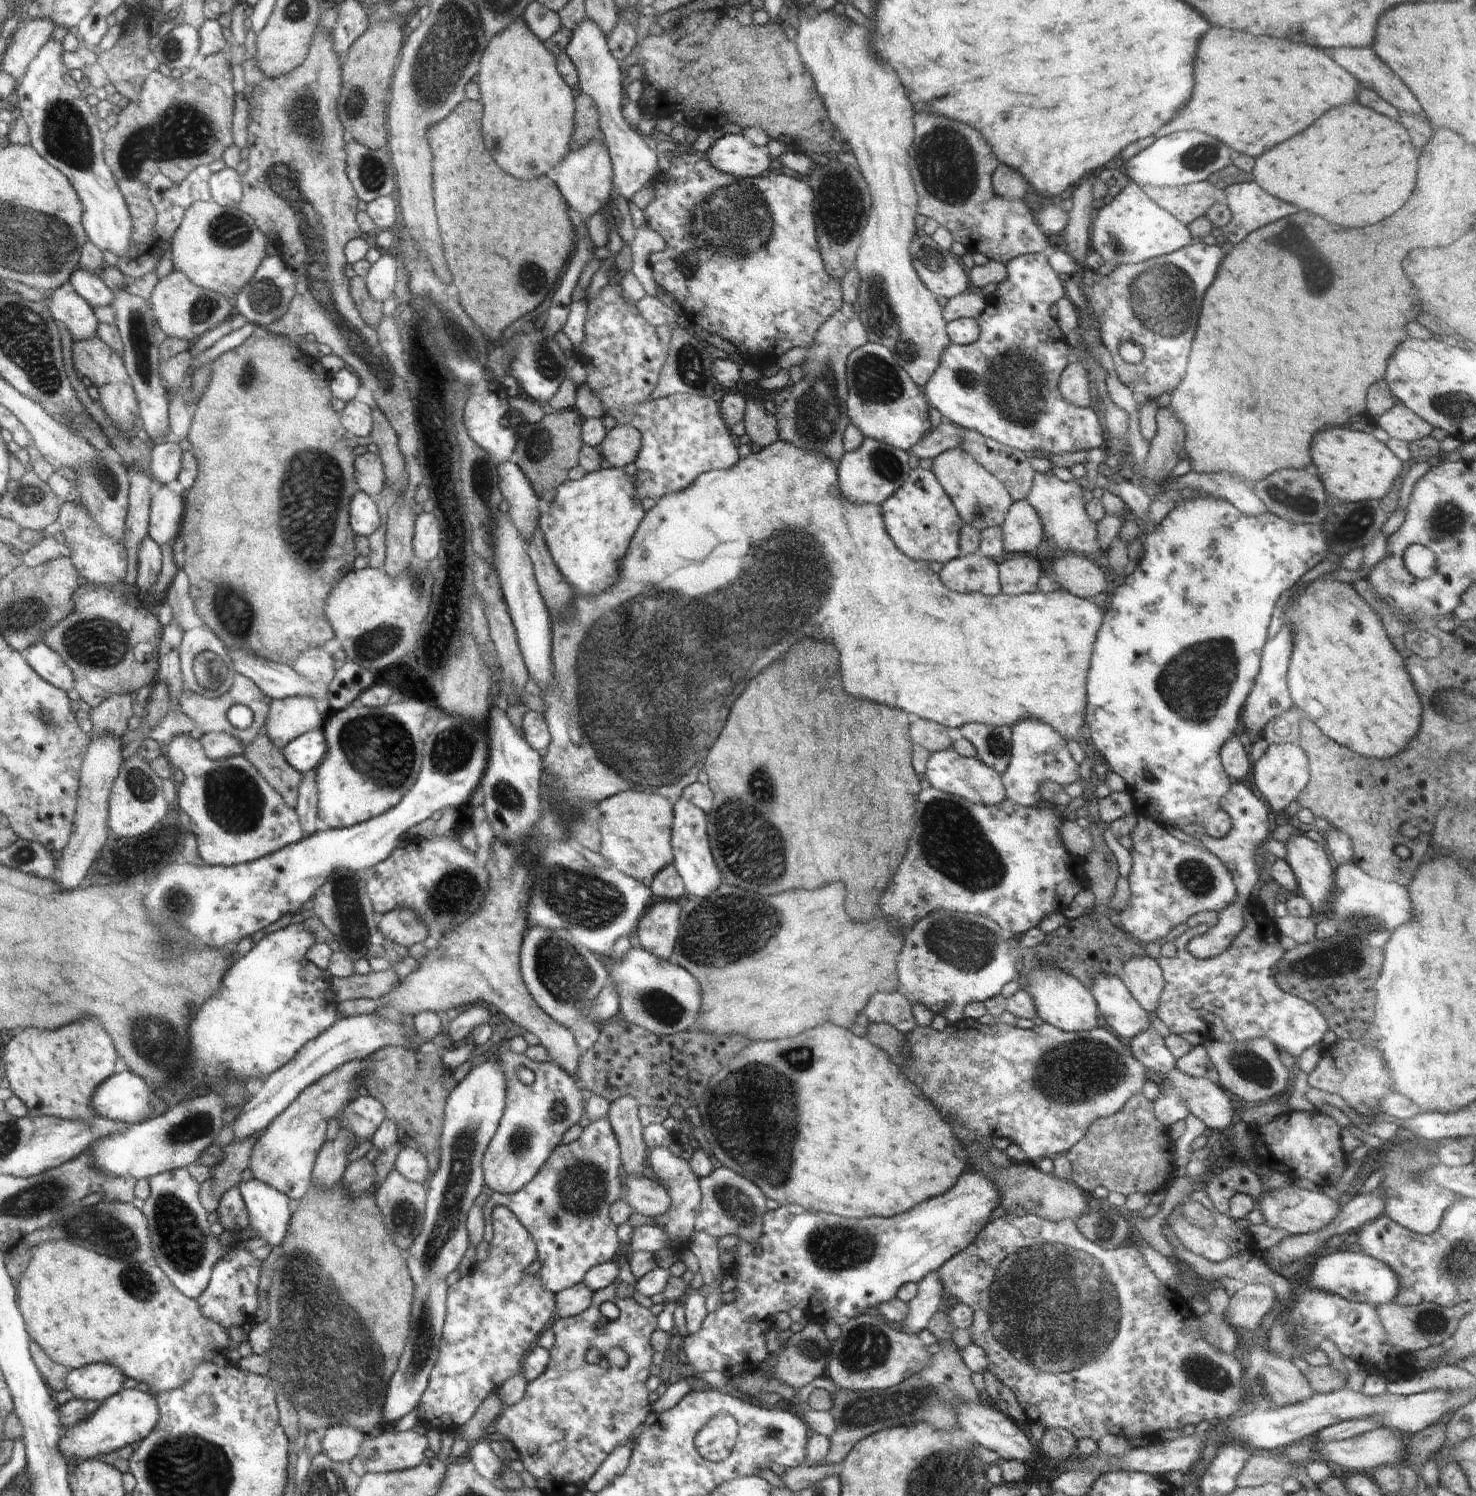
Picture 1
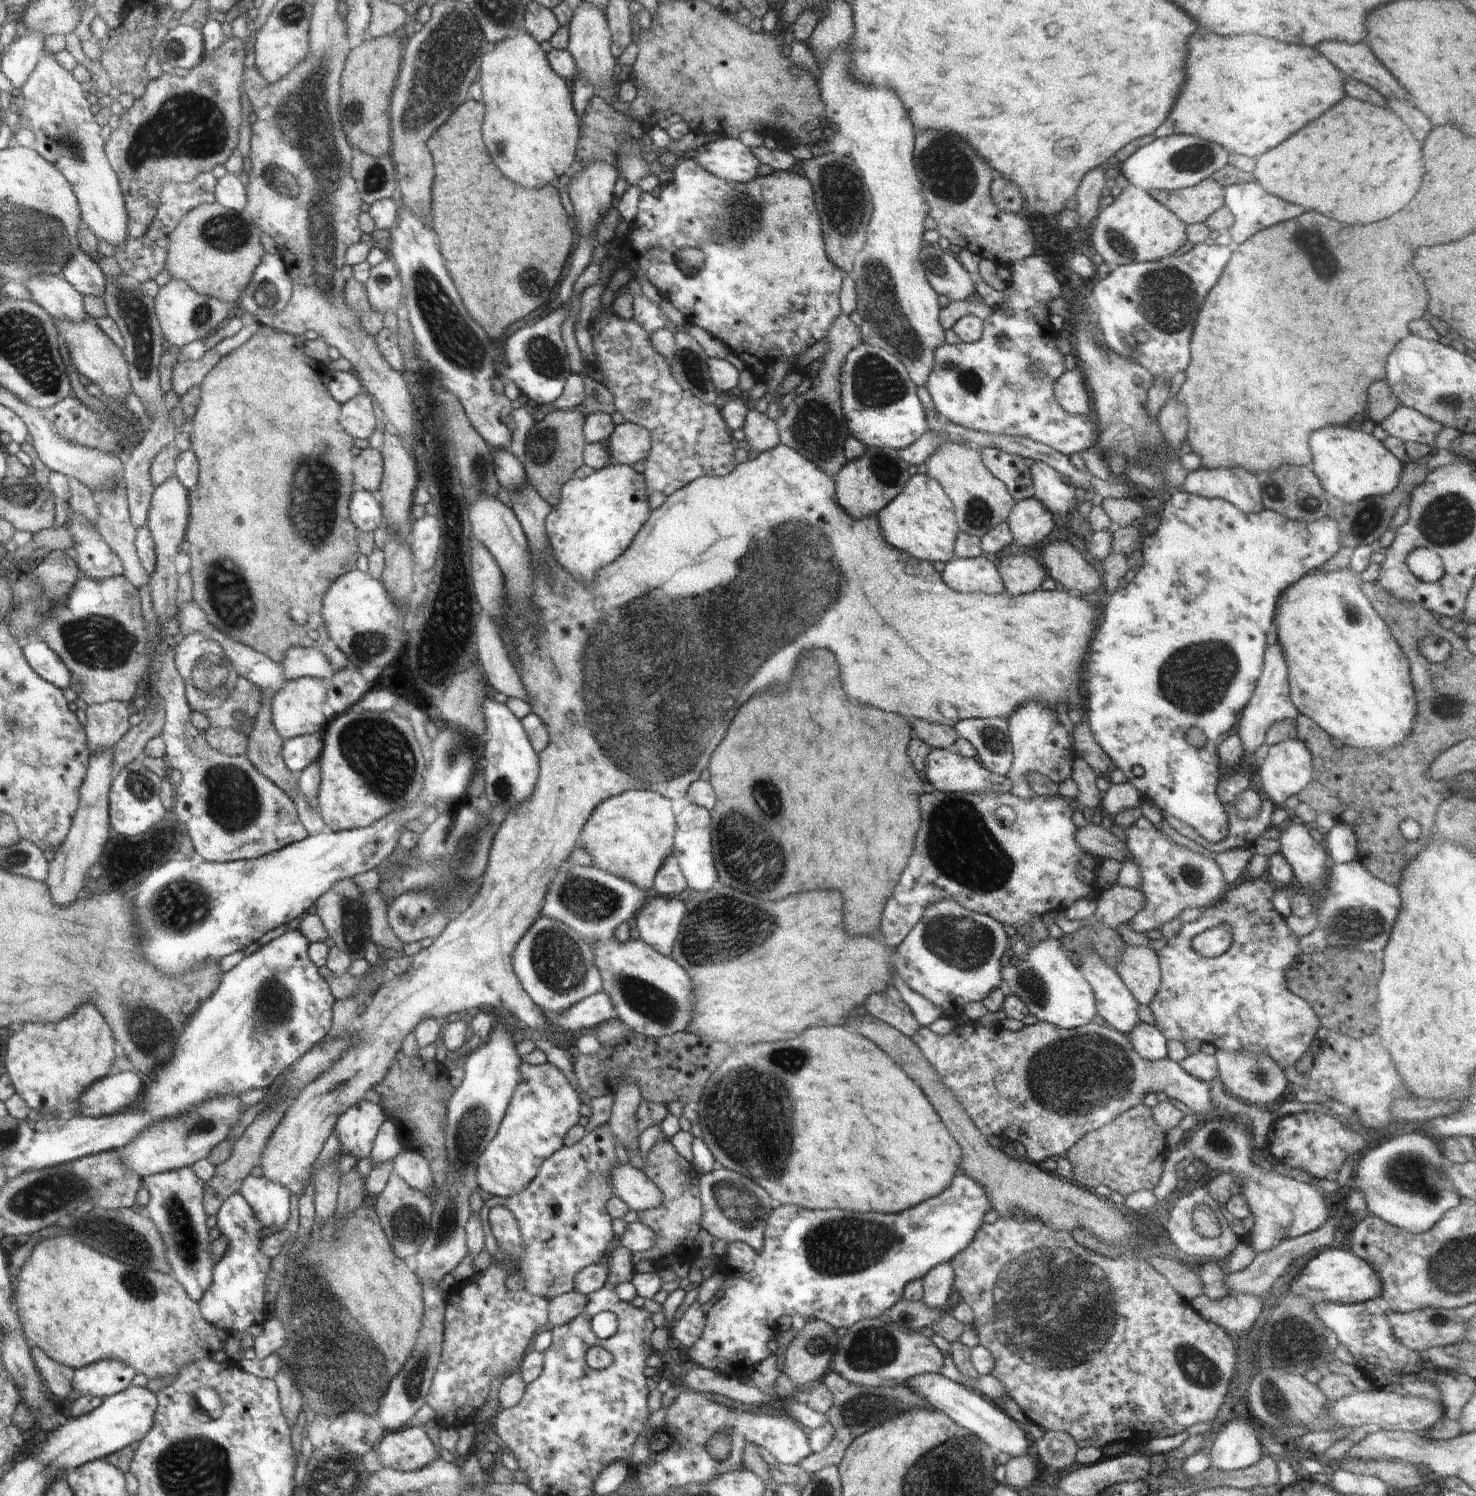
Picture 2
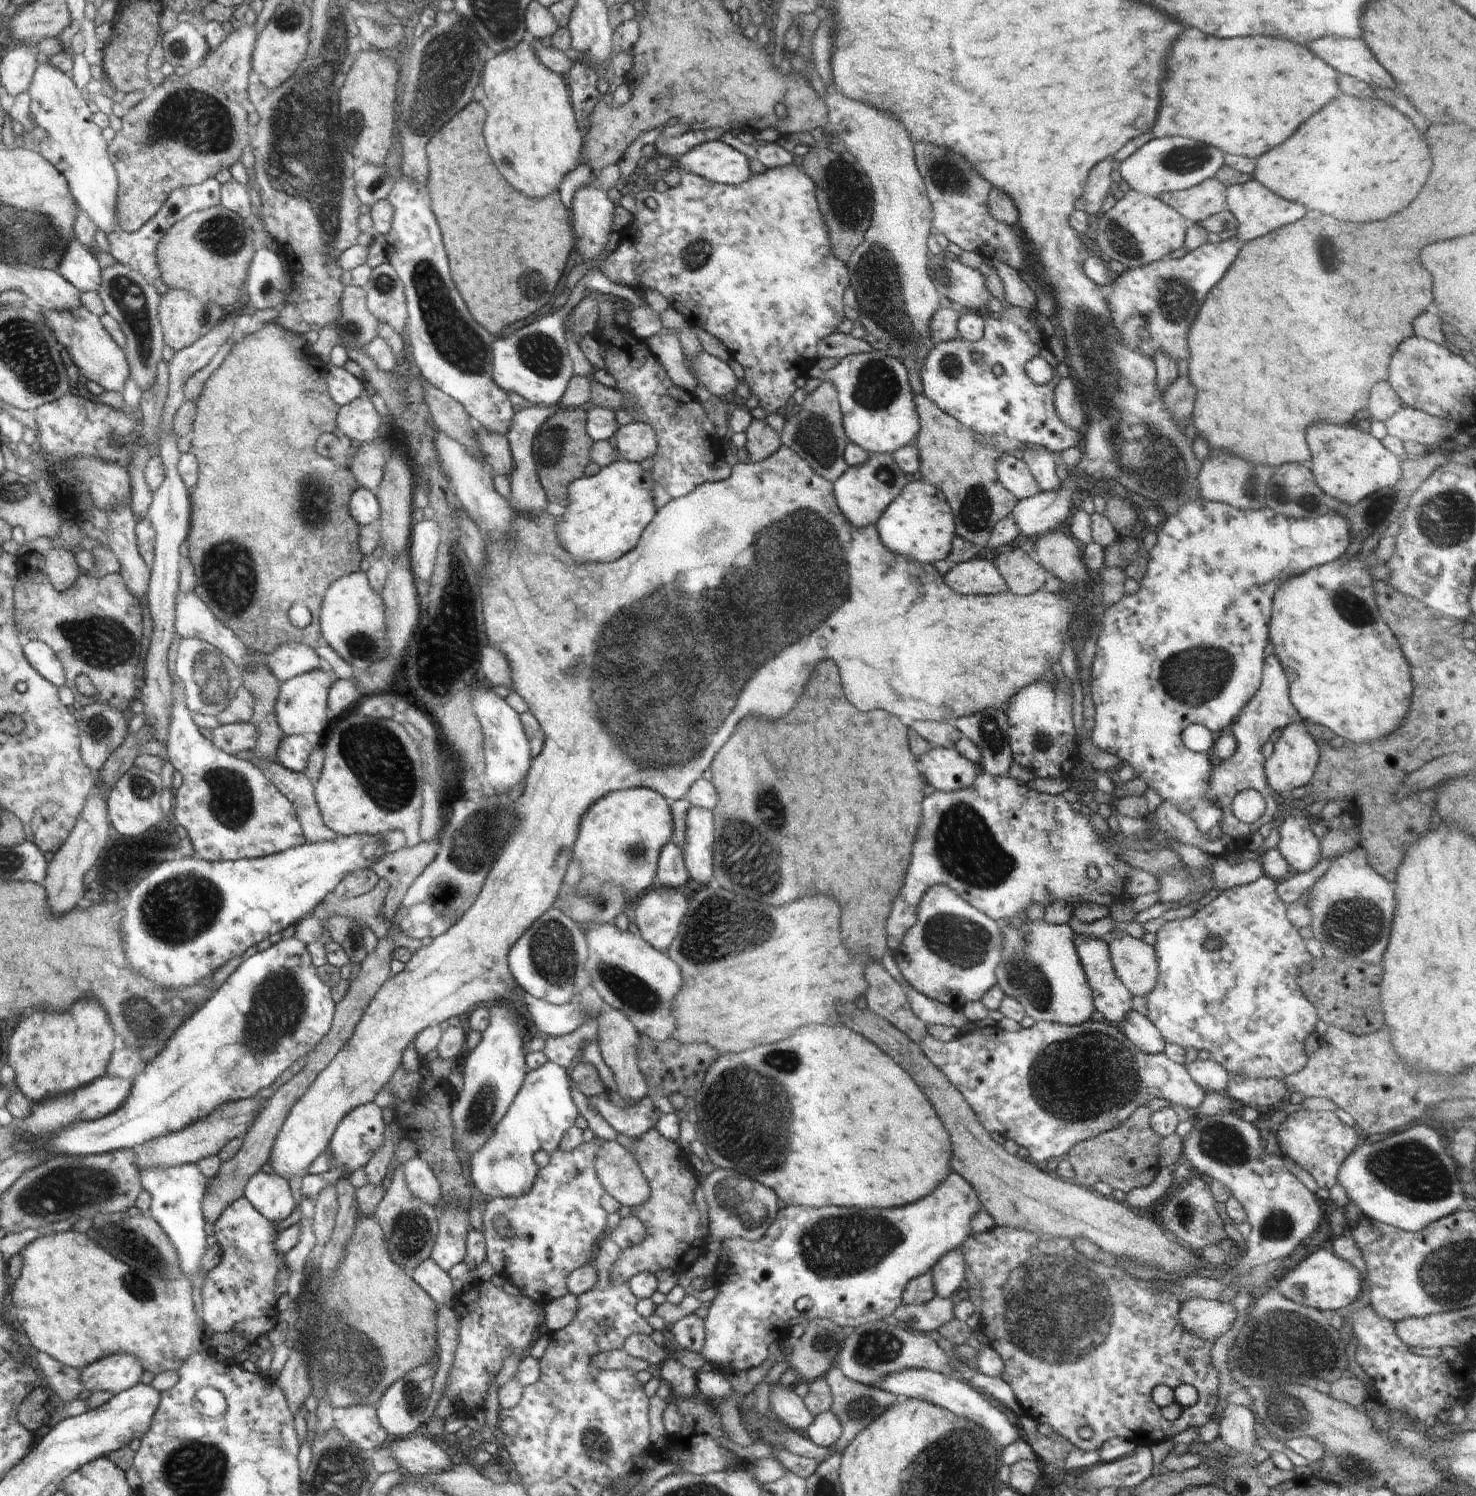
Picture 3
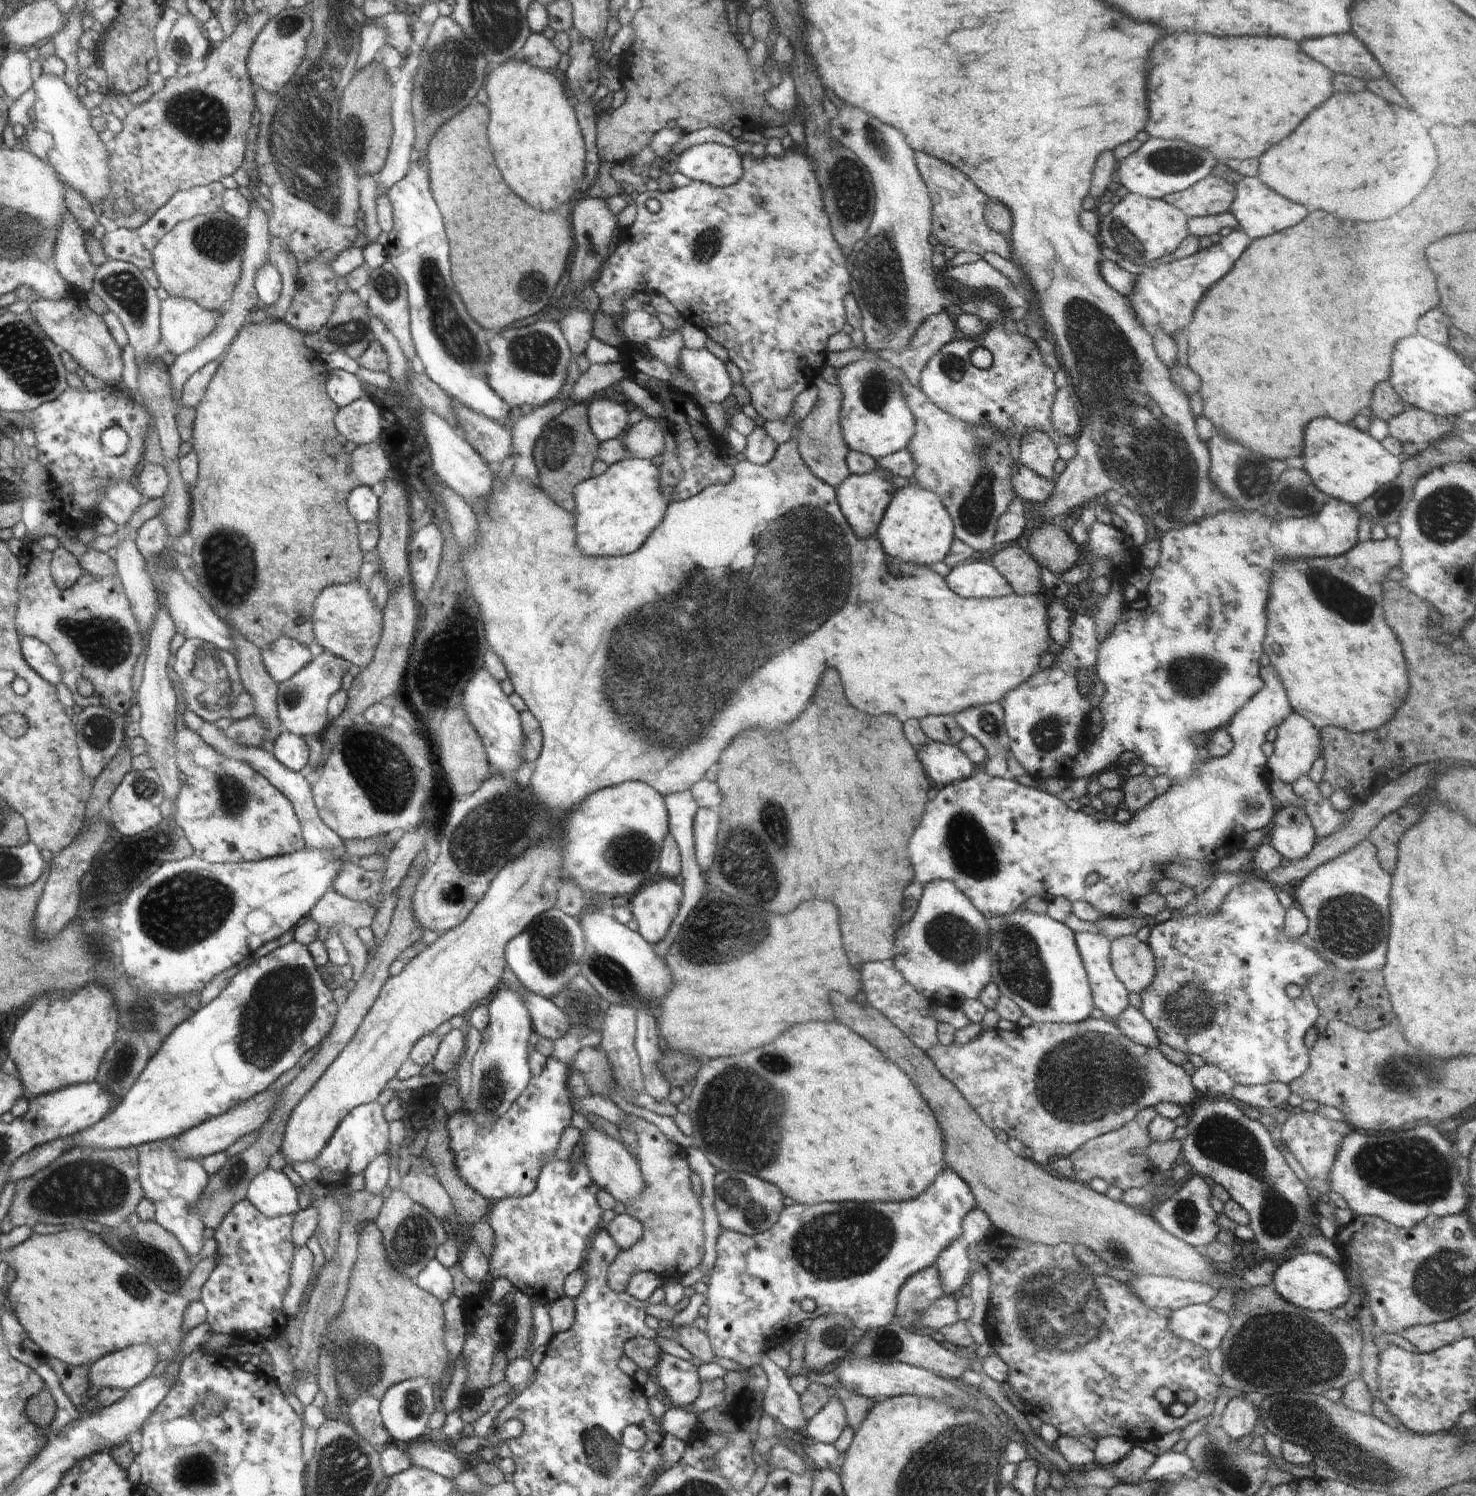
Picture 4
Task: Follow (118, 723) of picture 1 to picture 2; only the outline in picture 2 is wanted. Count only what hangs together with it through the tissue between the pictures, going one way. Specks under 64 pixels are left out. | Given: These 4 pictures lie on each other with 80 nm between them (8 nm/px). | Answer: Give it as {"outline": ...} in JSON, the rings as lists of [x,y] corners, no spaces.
{"outline":[[[108,701],[103,706],[89,706],[85,712],[84,726],[91,758],[103,749],[112,748],[131,727],[128,718],[133,711],[128,702]]]}

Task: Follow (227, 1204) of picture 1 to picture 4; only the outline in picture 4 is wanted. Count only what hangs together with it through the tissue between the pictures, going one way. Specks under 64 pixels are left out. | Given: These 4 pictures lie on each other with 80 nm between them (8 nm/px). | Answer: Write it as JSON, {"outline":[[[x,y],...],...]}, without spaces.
{"outline":[[[247,1199],[233,1206],[215,1231],[214,1240],[218,1245],[214,1266],[203,1285],[201,1302],[207,1311],[207,1323],[213,1333],[232,1335],[248,1343],[262,1344],[270,1339],[283,1338],[282,1328],[286,1328],[283,1314],[284,1294],[291,1284],[291,1269],[295,1244],[292,1237],[294,1219],[292,1215],[267,1217]]]}

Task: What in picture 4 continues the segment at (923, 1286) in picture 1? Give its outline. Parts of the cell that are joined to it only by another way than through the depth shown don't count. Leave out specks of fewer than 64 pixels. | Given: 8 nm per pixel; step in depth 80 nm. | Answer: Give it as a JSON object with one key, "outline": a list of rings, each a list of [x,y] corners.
{"outline":[[[959,1238],[946,1245],[946,1248],[938,1254],[934,1265],[939,1271],[941,1282],[947,1290],[947,1294],[955,1296],[955,1292],[966,1286],[974,1271],[974,1265],[969,1257],[969,1249]]]}

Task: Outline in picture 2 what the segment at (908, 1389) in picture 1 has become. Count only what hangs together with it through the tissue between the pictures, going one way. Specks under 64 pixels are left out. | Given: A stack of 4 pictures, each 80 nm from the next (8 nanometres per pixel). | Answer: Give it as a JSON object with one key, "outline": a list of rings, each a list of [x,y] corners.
{"outline":[[[834,1371],[828,1372],[822,1378],[822,1382],[828,1387],[833,1396],[832,1406],[824,1415],[826,1420],[834,1427],[834,1434],[832,1442],[826,1445],[824,1450],[819,1453],[811,1452],[806,1458],[796,1464],[811,1475],[825,1466],[837,1466],[837,1464],[840,1464],[848,1445],[857,1436],[864,1434],[871,1428],[890,1420],[894,1415],[899,1415],[904,1411],[930,1407],[920,1397],[902,1387],[901,1384],[900,1387],[861,1387],[848,1382]]]}

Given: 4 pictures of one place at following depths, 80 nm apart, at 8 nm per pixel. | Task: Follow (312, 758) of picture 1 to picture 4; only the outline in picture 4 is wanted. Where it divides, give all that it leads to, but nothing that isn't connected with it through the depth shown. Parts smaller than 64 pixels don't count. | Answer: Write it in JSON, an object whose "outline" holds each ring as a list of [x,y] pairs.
{"outline":[[[286,730],[270,745],[270,752],[280,764],[293,772],[299,772],[308,764],[308,742]]]}

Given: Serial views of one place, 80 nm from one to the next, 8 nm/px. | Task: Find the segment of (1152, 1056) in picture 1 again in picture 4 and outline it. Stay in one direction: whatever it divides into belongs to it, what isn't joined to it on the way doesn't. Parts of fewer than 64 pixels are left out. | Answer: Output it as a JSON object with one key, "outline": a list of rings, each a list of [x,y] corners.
{"outline":[[[1129,1005],[1124,1008],[1119,1018],[1114,1020],[1114,1024],[1136,1044],[1146,1048],[1154,1048],[1160,1044],[1160,1040],[1158,1040],[1150,1022],[1143,1016],[1143,1012],[1140,1012],[1134,1006]]]}

